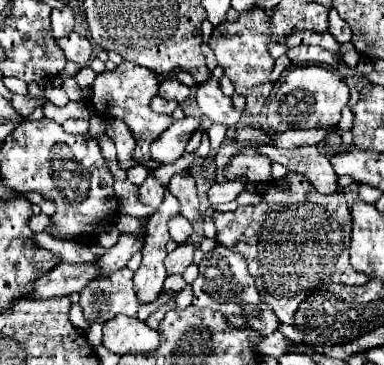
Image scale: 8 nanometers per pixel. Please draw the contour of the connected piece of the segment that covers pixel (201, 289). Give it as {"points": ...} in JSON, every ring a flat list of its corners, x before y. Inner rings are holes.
{"points":[[217,245,215,251,207,253,203,261,199,263,199,277,193,283,193,305,197,307,209,307,213,311,221,311,223,315,237,315,243,317,251,329,259,331,261,335,271,335,279,329,281,321,273,313,273,309,263,303,255,279,247,271,247,263,241,255,235,251,229,251,227,247]]}

